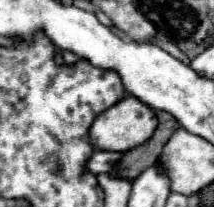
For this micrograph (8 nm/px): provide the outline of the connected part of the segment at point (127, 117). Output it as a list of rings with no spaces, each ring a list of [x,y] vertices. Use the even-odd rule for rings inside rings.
[[[126,95],[124,99],[120,99],[118,103],[114,103],[110,109],[102,111],[94,119],[88,135],[90,135],[90,143],[94,149],[124,153],[126,149],[132,149],[134,145],[142,145],[142,141],[146,141],[146,137],[154,133],[154,125],[158,125],[154,111],[148,105],[142,105],[142,101],[138,101],[136,97]]]

